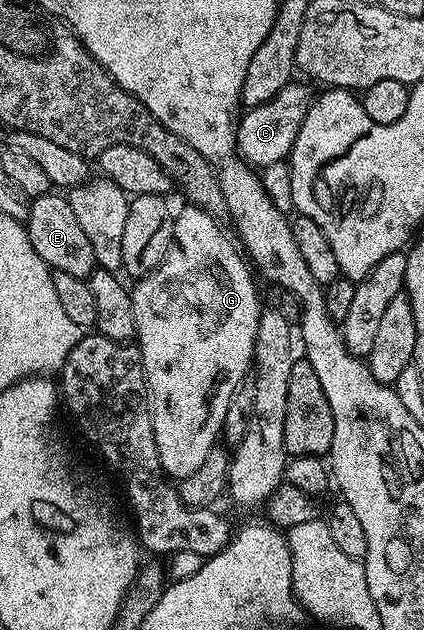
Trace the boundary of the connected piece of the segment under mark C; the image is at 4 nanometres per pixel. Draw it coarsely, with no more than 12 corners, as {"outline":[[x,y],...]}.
{"outline":[[298,82],[250,108],[235,128],[246,165],[293,150],[311,95]]}

